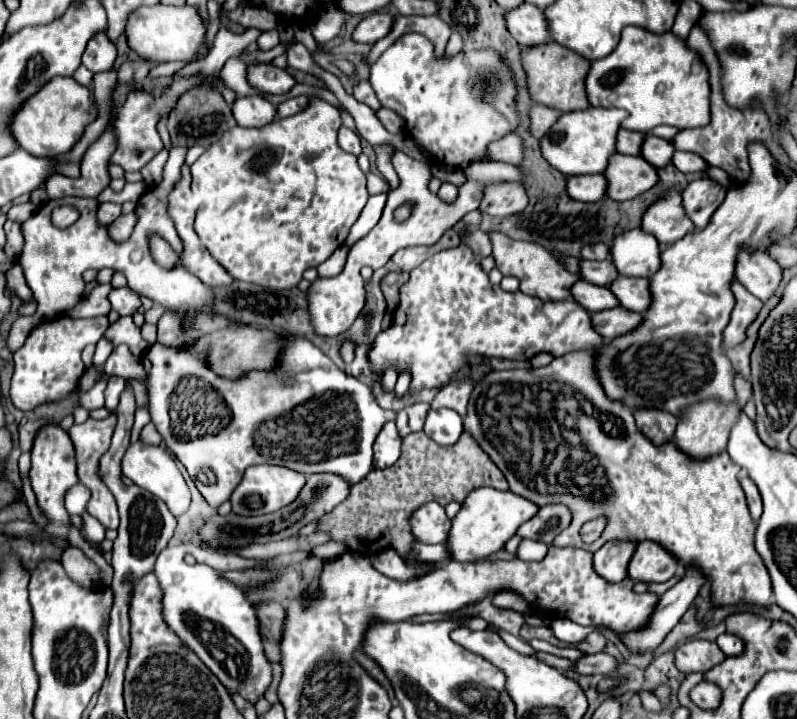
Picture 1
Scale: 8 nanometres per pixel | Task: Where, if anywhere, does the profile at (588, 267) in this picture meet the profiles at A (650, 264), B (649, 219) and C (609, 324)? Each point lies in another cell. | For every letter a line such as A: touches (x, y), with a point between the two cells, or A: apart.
A: touches (614, 266)
B: apart
C: apart

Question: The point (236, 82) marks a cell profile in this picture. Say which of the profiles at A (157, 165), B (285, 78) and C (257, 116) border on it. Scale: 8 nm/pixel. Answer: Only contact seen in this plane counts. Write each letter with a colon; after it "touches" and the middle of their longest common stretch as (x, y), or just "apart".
A: apart
B: touches (248, 81)
C: touches (248, 95)

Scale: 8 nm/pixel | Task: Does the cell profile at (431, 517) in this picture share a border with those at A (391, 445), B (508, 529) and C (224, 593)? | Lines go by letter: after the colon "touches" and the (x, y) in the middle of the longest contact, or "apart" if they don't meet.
A: apart
B: touches (447, 531)
C: apart

